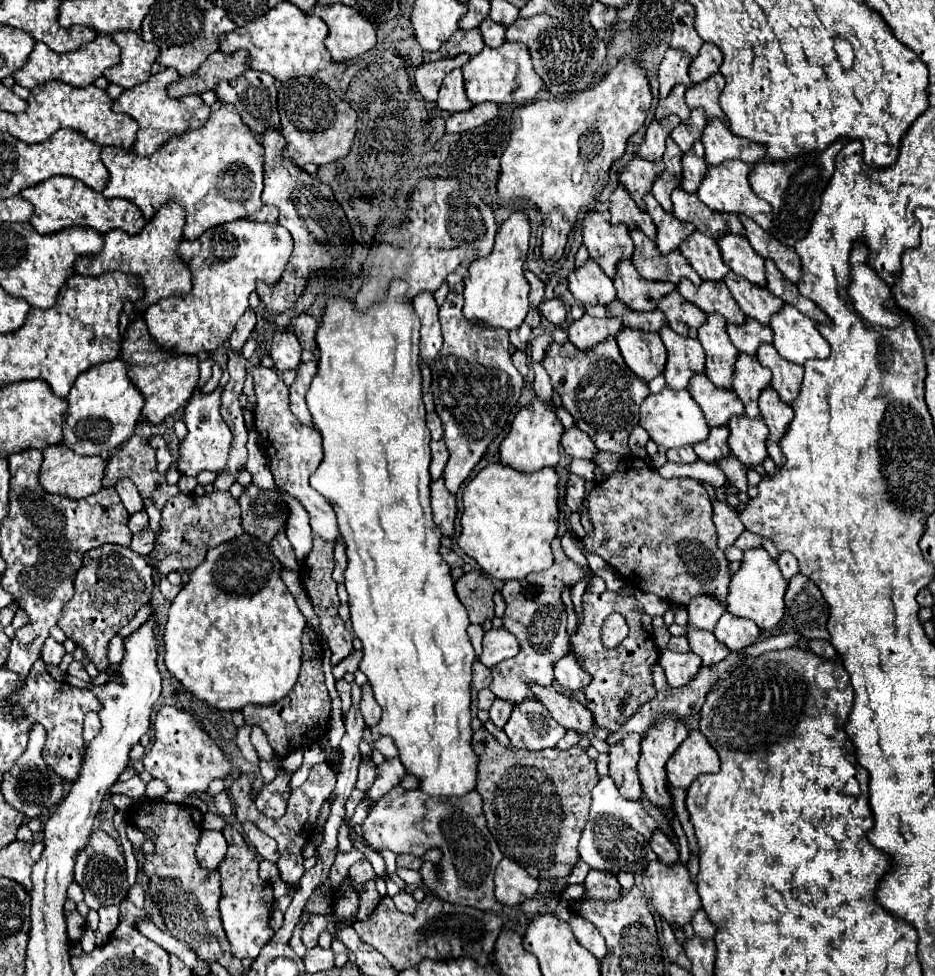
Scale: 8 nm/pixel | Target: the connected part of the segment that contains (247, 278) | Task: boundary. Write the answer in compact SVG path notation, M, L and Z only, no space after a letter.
M238 219L232 223L212 227L194 241L182 241L176 255L180 257L182 263L188 265L192 273L192 291L182 297L162 299L156 305L148 307L148 311L144 313L144 321L148 325L152 341L160 349L168 353L176 351L180 355L200 355L200 353L210 353L218 349L224 341L230 339L230 333L234 331L238 319L248 309L248 295L256 289L256 281L262 279L274 285L282 277L284 265L288 263L290 253L292 253L292 237L282 225L254 223L246 219Z

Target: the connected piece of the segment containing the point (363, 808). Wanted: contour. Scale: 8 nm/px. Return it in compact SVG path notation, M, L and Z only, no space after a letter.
M366 795L366 799L356 807L356 811L354 811L354 815L348 819L348 825L356 825L356 823L362 823L364 819L366 819L366 815L368 815L368 805L370 805L370 799L368 799L368 795Z

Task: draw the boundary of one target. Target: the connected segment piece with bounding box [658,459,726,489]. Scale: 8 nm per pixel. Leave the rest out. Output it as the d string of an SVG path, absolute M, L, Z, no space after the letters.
M702 459L694 461L694 463L686 463L686 465L678 465L678 463L666 463L658 469L658 473L662 477L692 477L692 479L700 479L706 481L710 485L714 485L716 489L720 489L722 485L726 485L726 475L722 473L722 469L718 469L716 465L710 465Z

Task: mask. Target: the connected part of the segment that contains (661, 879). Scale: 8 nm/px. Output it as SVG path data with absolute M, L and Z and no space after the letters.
M660 859L652 861L648 867L646 867L646 873L642 877L642 885L644 885L644 891L648 895L648 899L652 901L656 913L666 919L670 925L686 925L690 923L692 915L702 907L700 903L700 895L696 893L696 885L692 883L690 875L688 875L688 869L676 861L674 865L666 865L662 863Z

